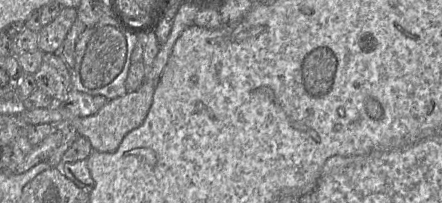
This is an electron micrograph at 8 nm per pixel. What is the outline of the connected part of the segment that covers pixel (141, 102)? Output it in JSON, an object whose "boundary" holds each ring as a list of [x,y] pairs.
{"boundary":[[[144,81],[134,92],[127,92],[124,96],[108,100],[94,115],[75,119],[72,122],[79,136],[89,140],[93,151],[103,153],[115,152],[123,138],[132,130],[138,128],[145,120],[152,104],[157,81]]]}

